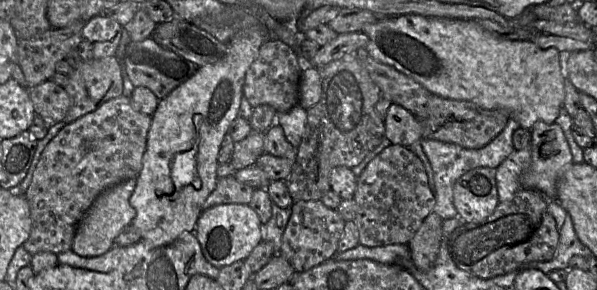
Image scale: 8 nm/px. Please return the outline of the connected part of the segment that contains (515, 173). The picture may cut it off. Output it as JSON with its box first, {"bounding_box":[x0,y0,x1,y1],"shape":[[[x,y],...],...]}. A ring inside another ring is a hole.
{"bounding_box":[496,145,531,203],"shape":[[[528,145],[521,150],[514,150],[511,154],[496,168],[496,184],[498,191],[499,203],[510,201],[515,193],[520,189],[525,189],[521,186],[520,178],[522,174],[528,169],[531,162],[531,148]]]}

